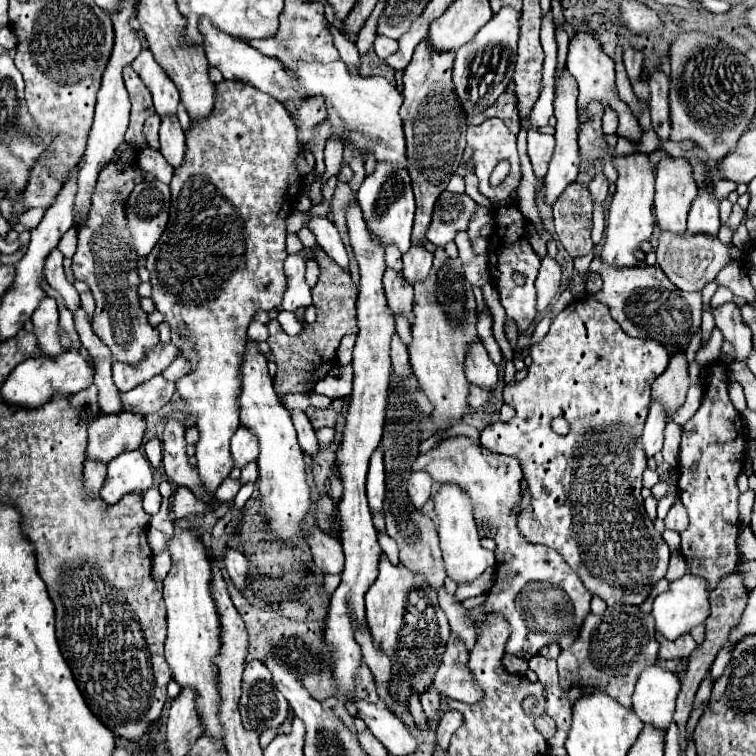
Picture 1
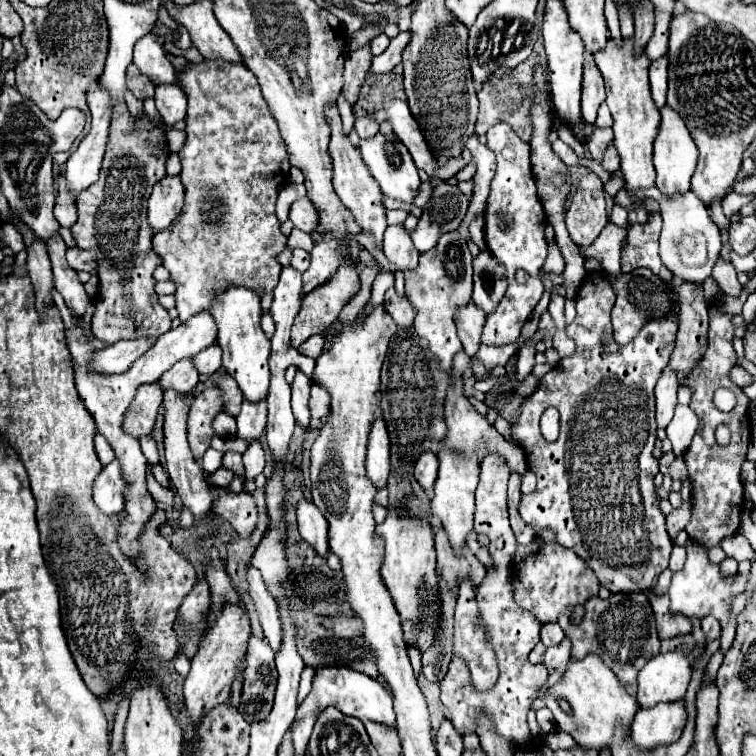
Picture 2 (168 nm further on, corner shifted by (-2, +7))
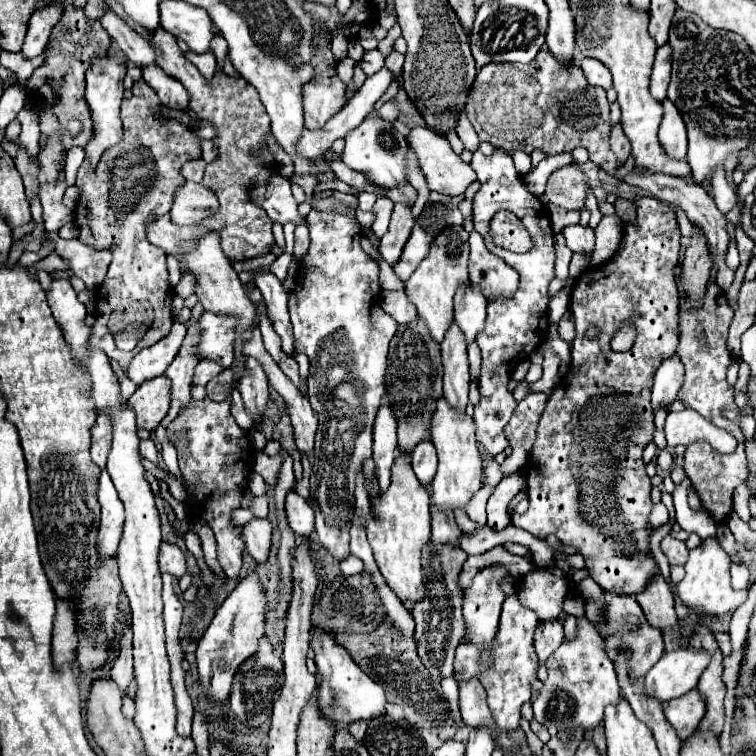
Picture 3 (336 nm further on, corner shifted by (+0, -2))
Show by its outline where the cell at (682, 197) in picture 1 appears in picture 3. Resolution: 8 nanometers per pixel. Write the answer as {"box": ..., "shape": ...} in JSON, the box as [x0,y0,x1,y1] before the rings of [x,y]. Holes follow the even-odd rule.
{"box":[659,98,687,160],"shape":[[[669,98],[663,100],[665,116],[659,128],[659,142],[665,148],[665,152],[675,160],[687,158],[687,128],[679,114],[679,110],[673,106]]]}

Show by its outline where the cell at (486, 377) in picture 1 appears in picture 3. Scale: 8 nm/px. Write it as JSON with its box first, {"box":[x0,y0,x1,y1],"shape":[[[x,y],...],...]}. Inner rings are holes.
{"box":[455,282,487,342],"shape":[[[471,282],[459,286],[455,294],[455,322],[465,332],[467,342],[475,340],[475,336],[481,332],[481,326],[485,324],[485,308],[487,298],[479,288],[473,288]]]}

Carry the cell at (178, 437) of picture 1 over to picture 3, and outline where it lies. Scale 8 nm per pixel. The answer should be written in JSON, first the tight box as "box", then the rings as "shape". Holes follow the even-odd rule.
{"box":[243,518,273,564],"shape":[[[253,518],[243,526],[243,540],[245,540],[245,550],[247,554],[253,556],[257,564],[265,564],[269,558],[271,550],[271,534],[273,526],[269,520]]]}

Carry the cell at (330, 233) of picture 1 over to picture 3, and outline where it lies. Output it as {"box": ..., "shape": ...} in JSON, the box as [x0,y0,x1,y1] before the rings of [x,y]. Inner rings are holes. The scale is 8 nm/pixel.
{"box":[249,170,303,222],"shape":[[[277,170],[269,176],[267,184],[253,184],[253,188],[249,190],[249,200],[263,208],[273,222],[303,222],[297,212],[297,202],[291,194],[291,182],[283,178]]]}

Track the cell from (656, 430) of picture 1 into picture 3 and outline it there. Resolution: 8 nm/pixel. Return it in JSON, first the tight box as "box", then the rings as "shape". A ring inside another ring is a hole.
{"box":[651,356,683,406],"shape":[[[671,356],[667,360],[661,362],[661,366],[657,368],[655,374],[655,384],[653,384],[653,398],[651,404],[653,406],[667,406],[677,398],[677,392],[683,384],[683,364],[677,356]]]}

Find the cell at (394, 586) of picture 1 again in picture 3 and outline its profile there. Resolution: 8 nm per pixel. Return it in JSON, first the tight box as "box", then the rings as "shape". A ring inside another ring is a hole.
{"box":[365,454,431,602],"shape":[[[399,454],[391,468],[391,486],[387,490],[379,490],[377,494],[369,494],[371,512],[365,520],[367,538],[375,552],[377,566],[385,576],[389,588],[401,598],[409,598],[419,602],[425,592],[423,574],[421,574],[421,548],[429,542],[431,536],[431,500],[425,486],[417,480],[411,468],[411,456]]]}

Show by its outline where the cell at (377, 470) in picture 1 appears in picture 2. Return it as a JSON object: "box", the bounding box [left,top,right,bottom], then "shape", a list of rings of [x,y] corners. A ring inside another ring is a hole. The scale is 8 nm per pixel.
{"box":[367,419,389,489],"shape":[[[383,419],[373,421],[369,433],[369,447],[367,447],[367,477],[377,487],[383,489],[387,485],[389,475],[389,437],[383,425]]]}

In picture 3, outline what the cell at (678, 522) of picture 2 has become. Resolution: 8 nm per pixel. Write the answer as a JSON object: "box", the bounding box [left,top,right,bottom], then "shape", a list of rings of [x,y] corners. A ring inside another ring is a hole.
{"box":[661,536,689,566],"shape":[[[667,536],[661,542],[661,550],[665,552],[665,556],[667,556],[667,560],[669,560],[671,566],[683,566],[687,562],[689,550],[687,550],[685,542],[681,542],[681,540],[673,538],[673,536]]]}

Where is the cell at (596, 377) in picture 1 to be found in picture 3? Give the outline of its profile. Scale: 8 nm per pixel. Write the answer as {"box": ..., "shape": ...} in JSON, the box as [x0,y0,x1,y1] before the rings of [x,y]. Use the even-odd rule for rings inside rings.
{"box":[511,196,681,594],"shape":[[[643,196],[643,198],[635,198],[633,200],[635,204],[635,216],[637,216],[637,222],[639,222],[639,228],[627,224],[625,230],[623,230],[623,248],[617,256],[609,258],[605,264],[601,266],[595,266],[597,270],[585,270],[577,280],[575,280],[575,288],[571,292],[571,304],[569,304],[569,310],[571,310],[571,316],[575,320],[575,328],[577,328],[577,338],[573,340],[573,346],[571,346],[571,366],[567,370],[567,374],[563,376],[561,380],[561,386],[557,386],[553,390],[553,394],[549,396],[547,400],[547,408],[539,420],[539,428],[537,428],[537,440],[535,440],[535,446],[531,450],[531,456],[529,456],[529,462],[525,466],[525,474],[527,474],[527,492],[529,492],[529,510],[525,514],[513,514],[511,516],[511,522],[513,526],[517,528],[523,528],[527,532],[531,532],[533,536],[537,538],[547,538],[549,534],[555,534],[563,544],[569,544],[569,546],[575,546],[581,556],[585,558],[587,562],[587,570],[589,570],[589,576],[605,590],[605,592],[617,592],[617,594],[639,594],[641,590],[645,590],[649,578],[655,574],[655,560],[653,560],[653,554],[651,554],[651,548],[649,548],[649,534],[651,530],[645,528],[647,524],[647,518],[651,514],[651,508],[653,508],[653,502],[649,498],[649,492],[651,492],[651,480],[645,472],[645,462],[643,462],[643,450],[645,446],[653,440],[653,408],[651,408],[651,386],[653,386],[653,374],[657,370],[657,366],[675,354],[675,348],[677,348],[677,318],[679,318],[679,288],[677,288],[677,278],[675,278],[675,270],[677,270],[677,264],[679,264],[679,240],[681,240],[681,234],[679,234],[679,226],[677,226],[677,220],[673,216],[673,212],[669,210],[667,202],[661,202],[653,196]],[[623,320],[633,320],[633,324],[637,326],[637,342],[635,346],[629,350],[629,352],[623,352],[623,354],[617,354],[611,350],[609,342],[613,338],[613,334],[617,332],[619,324]],[[589,326],[597,326],[601,330],[601,334],[595,338],[595,340],[589,340],[585,338],[585,332]]]}

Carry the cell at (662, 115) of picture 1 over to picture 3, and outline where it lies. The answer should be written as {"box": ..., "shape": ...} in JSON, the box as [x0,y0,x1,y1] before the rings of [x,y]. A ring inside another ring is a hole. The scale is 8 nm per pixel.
{"box":[651,44,673,100],"shape":[[[663,44],[657,48],[657,58],[651,74],[651,94],[657,100],[663,100],[667,96],[667,84],[671,76],[671,54],[673,54],[673,48],[669,44]]]}

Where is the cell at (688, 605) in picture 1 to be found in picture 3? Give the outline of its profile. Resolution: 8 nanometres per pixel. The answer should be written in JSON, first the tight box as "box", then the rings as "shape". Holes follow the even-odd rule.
{"box":[677,538,747,616],"shape":[[[717,538],[703,540],[701,546],[693,548],[689,552],[689,560],[685,564],[685,578],[677,584],[677,594],[683,600],[683,604],[695,612],[707,612],[713,616],[731,614],[737,606],[741,606],[747,598],[747,590],[733,590],[731,588],[731,576],[729,576],[731,560],[727,558],[725,550],[717,542]]]}

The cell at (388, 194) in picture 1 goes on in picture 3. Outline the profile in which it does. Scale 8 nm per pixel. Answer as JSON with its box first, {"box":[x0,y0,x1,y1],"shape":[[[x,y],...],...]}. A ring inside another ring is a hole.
{"box":[343,112,407,188],"shape":[[[369,112],[369,116],[345,136],[345,152],[343,152],[343,162],[357,172],[363,172],[369,180],[383,188],[393,188],[397,184],[407,184],[405,178],[405,150],[407,150],[407,140],[401,136],[397,130],[391,128],[393,122],[385,122],[381,116]]]}

